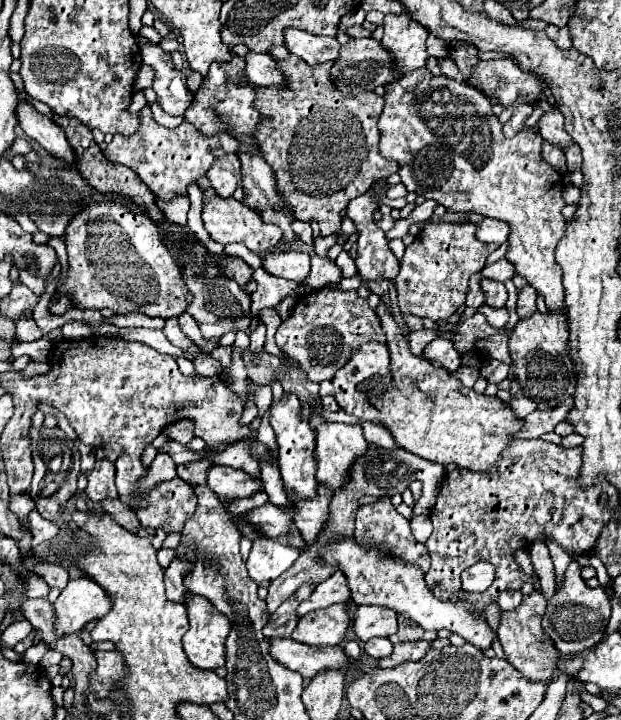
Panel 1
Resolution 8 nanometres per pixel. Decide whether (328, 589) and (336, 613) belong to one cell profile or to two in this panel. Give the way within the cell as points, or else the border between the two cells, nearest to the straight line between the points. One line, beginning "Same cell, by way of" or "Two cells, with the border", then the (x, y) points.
Two cells, with the border (300, 617), (305, 616), (305, 614), (308, 614), (309, 612), (314, 612), (315, 610), (320, 610), (321, 608), (331, 606), (331, 604), (346, 603)

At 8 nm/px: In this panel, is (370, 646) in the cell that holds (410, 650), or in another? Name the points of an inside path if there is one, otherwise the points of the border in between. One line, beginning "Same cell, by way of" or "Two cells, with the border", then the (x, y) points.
Two cells, with the border (378, 659), (383, 659), (387, 656), (391, 656), (391, 654), (393, 653), (394, 645)

